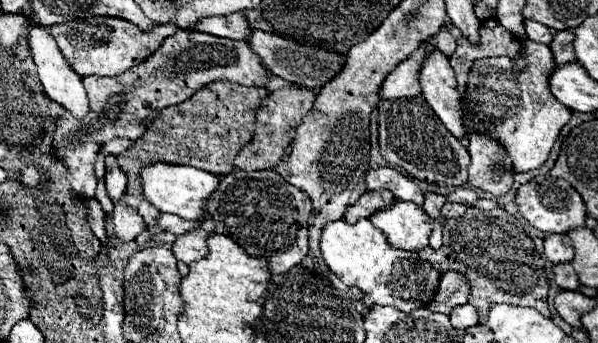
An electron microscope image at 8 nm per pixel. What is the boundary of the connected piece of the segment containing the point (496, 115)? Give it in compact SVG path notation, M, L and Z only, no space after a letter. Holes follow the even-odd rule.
M525 21L525 31L531 41L523 41L523 53L519 61L517 59L513 61L509 57L475 61L469 73L467 95L465 99L461 99L465 111L463 113L465 125L495 135L501 141L501 145L507 149L509 157L513 159L513 167L519 173L541 167L547 161L563 125L569 123L571 109L559 105L559 101L551 97L549 77L557 69L557 65L577 61L573 51L573 37L575 37L573 31L567 29L555 35L553 29L547 29L545 25L535 21ZM549 43L551 49L547 47Z

